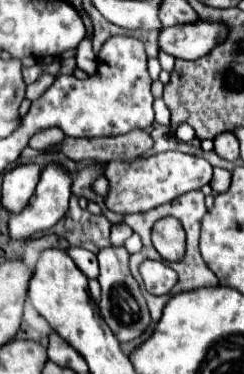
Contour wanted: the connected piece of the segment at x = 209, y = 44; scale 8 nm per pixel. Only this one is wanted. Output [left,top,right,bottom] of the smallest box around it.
[159,21,227,59]

